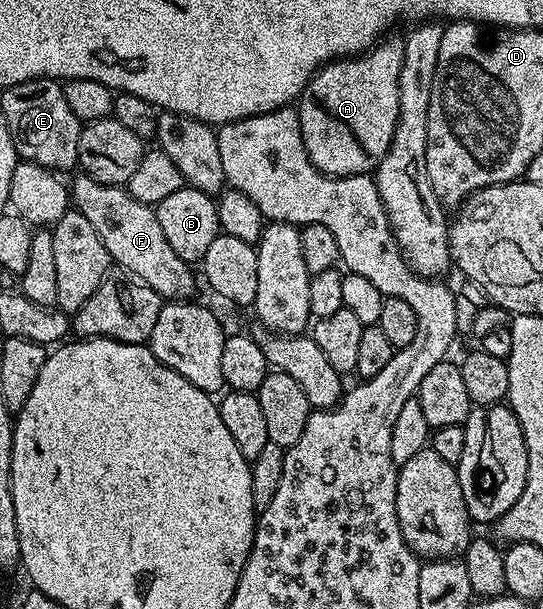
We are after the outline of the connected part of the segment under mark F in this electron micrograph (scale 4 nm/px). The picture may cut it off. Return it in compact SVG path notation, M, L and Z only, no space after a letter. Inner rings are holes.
M78 174L74 184L72 180L72 204L80 214L84 214L84 218L88 218L88 222L92 222L96 234L100 234L100 242L104 242L104 250L108 250L111 261L121 271L142 280L167 301L193 297L190 296L194 292L191 265L172 250L168 238L164 238L158 213L151 205L132 198L125 187L101 184L85 174Z

